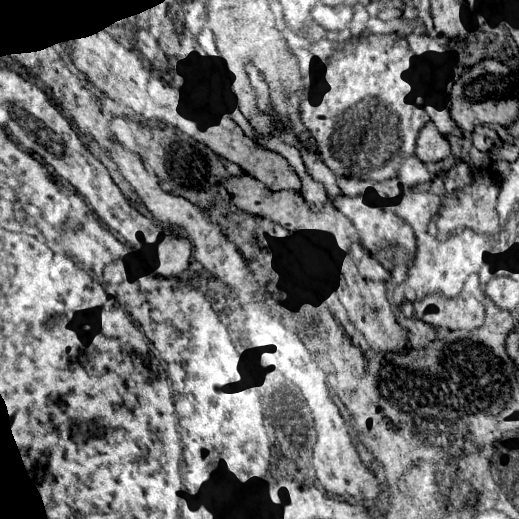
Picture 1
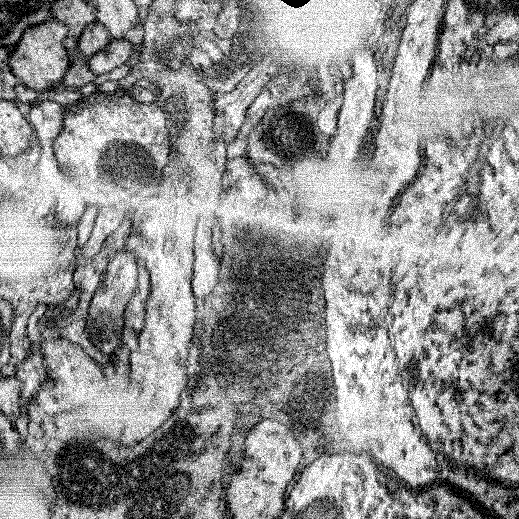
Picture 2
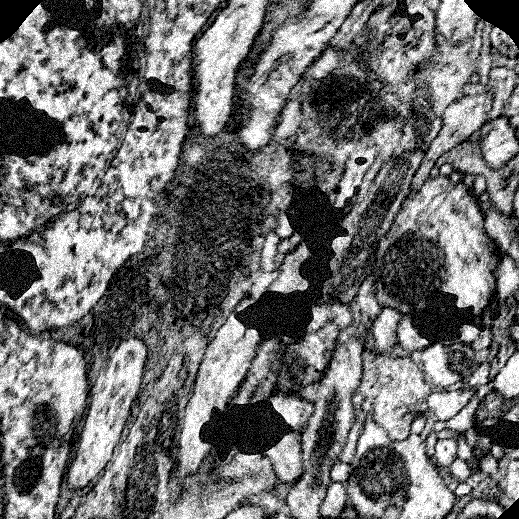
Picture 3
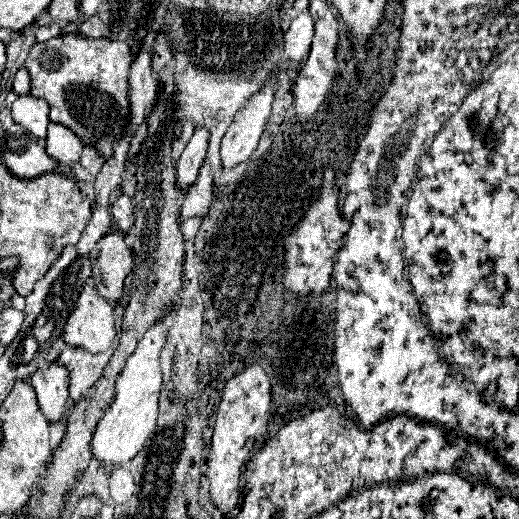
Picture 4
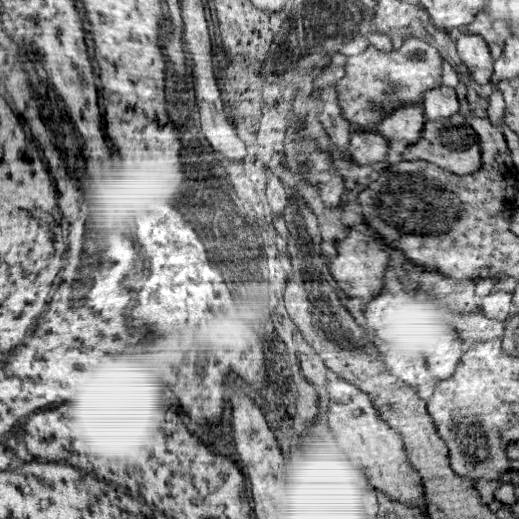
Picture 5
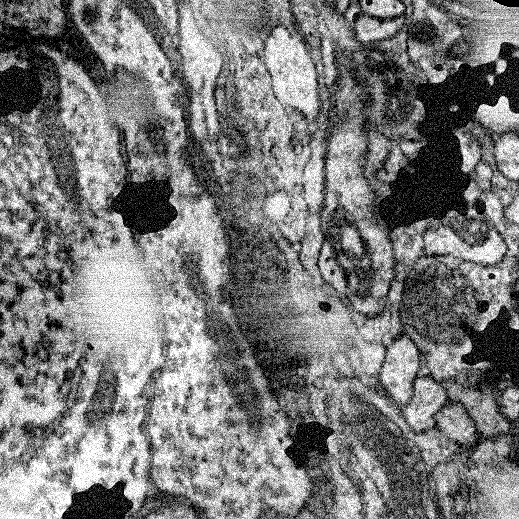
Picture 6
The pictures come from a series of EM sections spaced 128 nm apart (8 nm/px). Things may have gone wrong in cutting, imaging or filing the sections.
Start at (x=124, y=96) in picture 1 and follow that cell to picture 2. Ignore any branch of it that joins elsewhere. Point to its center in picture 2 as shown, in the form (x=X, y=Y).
(x=286, y=87)

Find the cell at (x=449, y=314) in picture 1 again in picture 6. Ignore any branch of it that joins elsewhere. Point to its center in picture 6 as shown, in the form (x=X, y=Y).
(x=430, y=397)

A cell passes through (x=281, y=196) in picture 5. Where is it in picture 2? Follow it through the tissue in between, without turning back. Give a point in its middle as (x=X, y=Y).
(x=229, y=109)

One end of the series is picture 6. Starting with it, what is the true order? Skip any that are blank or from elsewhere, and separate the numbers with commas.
6, 5, 4, 3, 2, 1

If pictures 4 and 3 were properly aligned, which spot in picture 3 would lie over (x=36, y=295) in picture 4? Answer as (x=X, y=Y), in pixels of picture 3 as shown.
(x=341, y=461)

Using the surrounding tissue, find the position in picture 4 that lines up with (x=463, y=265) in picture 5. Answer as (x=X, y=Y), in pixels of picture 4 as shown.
(x=33, y=275)

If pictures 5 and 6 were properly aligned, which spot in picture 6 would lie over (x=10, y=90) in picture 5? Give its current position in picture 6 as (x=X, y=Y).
(x=41, y=194)

